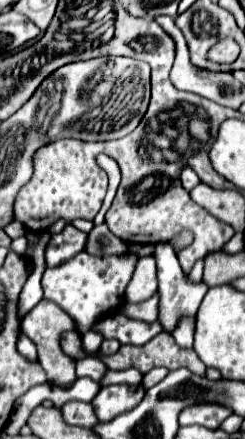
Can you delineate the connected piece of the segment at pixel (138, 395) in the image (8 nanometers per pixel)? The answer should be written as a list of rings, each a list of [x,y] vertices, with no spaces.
[[[108,385],[98,391],[98,395],[92,399],[94,415],[98,415],[98,421],[110,421],[116,415],[130,411],[140,403],[144,397],[144,387],[136,385]]]

